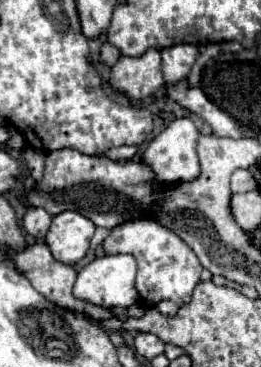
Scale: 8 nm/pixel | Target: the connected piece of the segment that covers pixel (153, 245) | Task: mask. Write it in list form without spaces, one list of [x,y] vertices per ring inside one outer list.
[[[138,219],[124,223],[104,239],[104,249],[108,255],[114,253],[130,253],[138,261],[138,277],[136,277],[136,289],[140,293],[140,305],[152,307],[162,299],[172,299],[178,307],[190,303],[192,289],[200,281],[200,261],[190,251],[190,247],[172,231],[156,223],[154,219]]]

